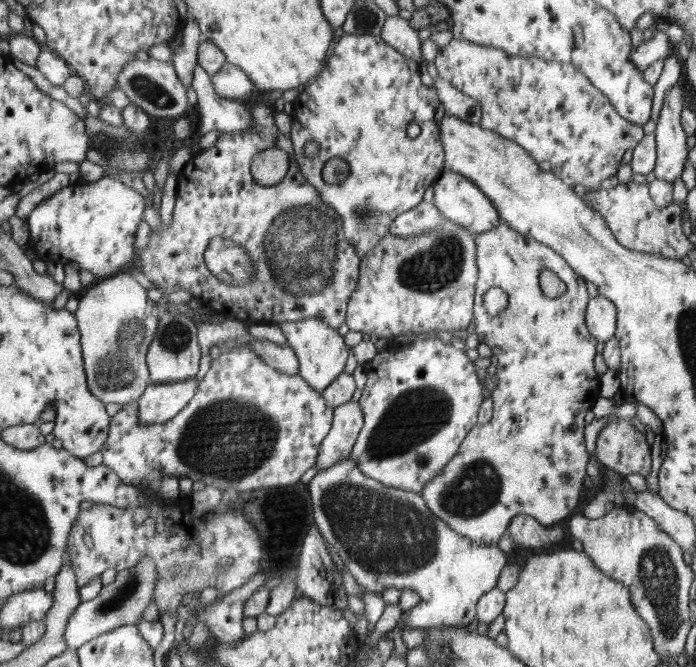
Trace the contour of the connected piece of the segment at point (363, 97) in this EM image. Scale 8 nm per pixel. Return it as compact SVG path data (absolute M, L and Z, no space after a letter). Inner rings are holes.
M343 34L340 40L335 42L334 52L332 52L330 59L327 60L326 68L322 69L321 74L318 75L312 83L303 87L302 93L298 95L294 101L295 120L292 120L290 139L293 143L294 152L296 152L297 164L300 166L301 172L305 175L305 179L309 181L310 184L313 184L318 189L318 192L322 193L322 200L325 200L326 204L330 204L330 207L339 213L342 220L345 221L346 236L352 241L353 247L358 249L358 254L362 254L362 256L372 252L377 244L386 238L386 234L391 232L390 227L392 227L394 219L397 219L398 216L403 215L405 212L412 210L412 208L422 203L426 188L432 186L432 184L440 178L445 168L444 141L441 136L441 128L438 128L445 119L444 108L442 108L442 102L438 100L438 94L436 94L434 86L424 86L424 84L420 82L418 63L416 60L398 52L393 46L390 46L381 35L356 36L355 34ZM412 122L416 123L420 129L422 129L416 138L410 138L406 134L406 128ZM308 142L316 142L316 144L320 146L320 152L316 154L316 158L308 158L308 156L304 154L304 146L306 146ZM332 158L341 158L350 166L350 173L342 184L328 184L322 179L322 168L329 160L332 160Z

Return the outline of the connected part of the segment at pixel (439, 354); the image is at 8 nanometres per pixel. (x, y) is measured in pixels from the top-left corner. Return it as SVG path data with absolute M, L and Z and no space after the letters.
M435 335L420 337L402 350L379 352L364 364L368 379L359 399L363 412L363 427L349 458L358 462L358 468L390 488L421 493L425 484L440 475L461 448L466 435L478 424L482 405L482 386L474 364L466 358L465 349L442 342Z

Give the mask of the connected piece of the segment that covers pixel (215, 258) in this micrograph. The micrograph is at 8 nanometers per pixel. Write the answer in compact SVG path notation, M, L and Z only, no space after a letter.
M218 236L205 251L205 263L221 281L229 285L250 283L257 274L250 254L229 237Z

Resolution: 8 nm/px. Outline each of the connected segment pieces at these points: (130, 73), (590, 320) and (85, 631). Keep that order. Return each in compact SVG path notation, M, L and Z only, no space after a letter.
M148 58L146 61L132 60L122 68L118 83L119 89L128 99L151 116L178 120L186 117L192 108L188 104L187 88L176 76L172 60L159 61L154 58Z
M595 296L589 302L589 310L585 315L589 331L600 342L606 342L615 336L617 325L617 310L615 304L605 296Z
M142 556L141 564L126 571L118 571L116 580L104 586L97 598L81 602L76 611L68 617L64 640L69 648L77 649L80 645L106 632L123 625L137 625L143 618L146 606L152 602L155 582L155 565L150 556Z

